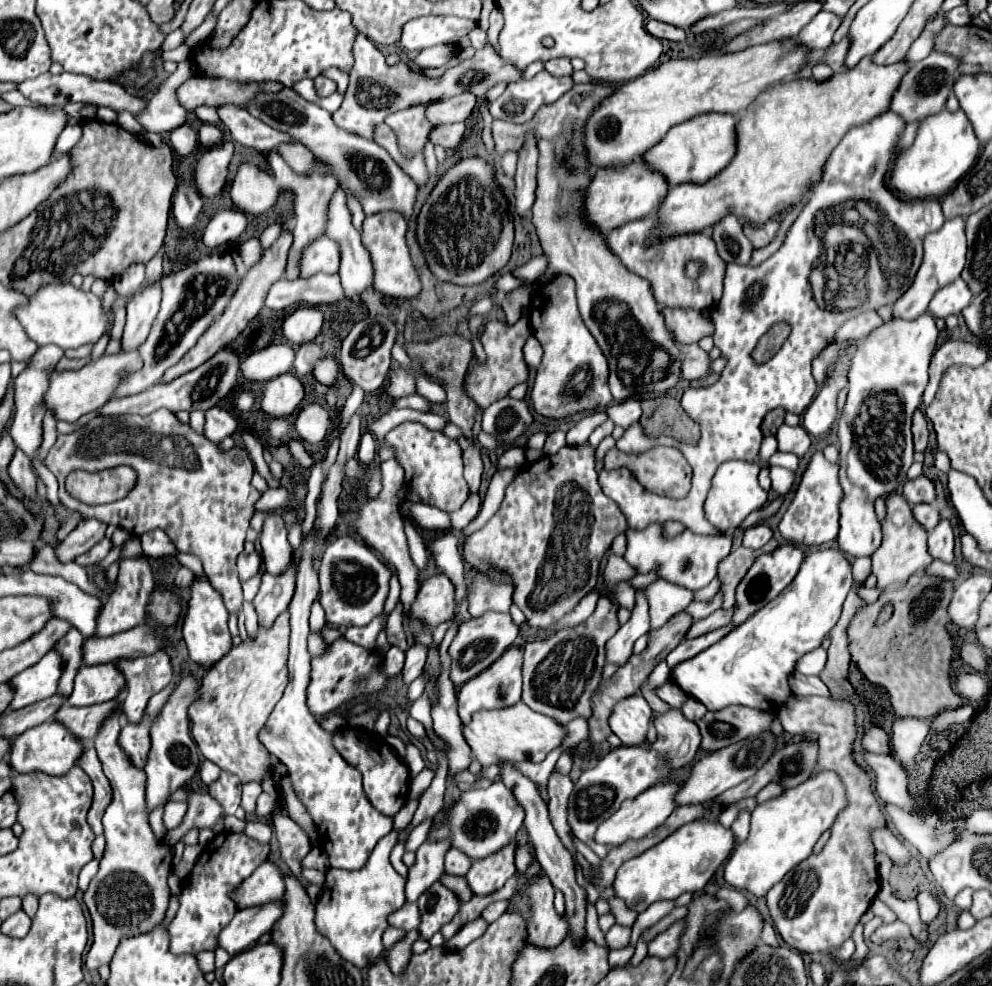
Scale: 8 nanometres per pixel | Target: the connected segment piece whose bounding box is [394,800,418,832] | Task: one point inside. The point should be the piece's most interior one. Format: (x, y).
(404, 817)

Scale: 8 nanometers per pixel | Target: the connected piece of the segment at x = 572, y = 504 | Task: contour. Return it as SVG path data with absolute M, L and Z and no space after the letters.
M590 444L566 446L554 456L544 456L538 462L524 466L516 480L506 488L498 512L480 530L466 538L464 560L492 582L510 584L514 588L512 600L524 612L526 622L534 630L544 630L570 614L574 606L598 586L600 560L610 550L614 538L624 534L626 528L626 516L600 488L595 470L595 450Z

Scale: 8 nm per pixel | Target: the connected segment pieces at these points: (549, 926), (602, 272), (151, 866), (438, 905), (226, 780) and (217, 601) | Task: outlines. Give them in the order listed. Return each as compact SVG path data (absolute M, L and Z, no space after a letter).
M544 870L526 878L516 888L514 896L508 902L508 910L512 910L512 912L520 910L522 916L526 918L526 930L528 930L528 942L530 944L552 948L552 946L558 946L568 932L568 922L564 920L564 916L558 916L554 910L554 886L552 886L552 882Z
M600 82L574 84L574 90L566 92L554 106L542 106L528 124L518 126L494 120L492 138L500 156L506 152L518 154L526 132L534 130L540 158L532 224L548 258L548 270L538 282L544 284L556 274L570 274L574 278L580 316L610 364L614 402L624 402L636 394L658 394L672 388L680 380L680 352L664 328L664 318L650 284L622 266L622 260L608 248L606 236L586 218L586 190L596 166L588 158L584 130L588 118L612 92L614 86L602 86Z
M110 718L110 722L102 726L102 734L96 738L96 752L102 760L104 774L112 784L114 798L102 818L106 854L100 860L96 878L90 882L90 888L84 894L84 904L90 910L94 932L94 942L86 954L88 970L96 970L100 964L110 962L120 936L134 936L154 928L154 924L164 918L170 900L166 878L172 868L172 850L158 842L150 830L144 802L146 774L144 770L134 770L130 760L122 754L118 746L120 728L120 718Z
M436 882L430 886L430 890L426 890L426 894L422 894L418 908L422 914L422 922L418 926L420 938L430 940L444 924L450 922L450 918L456 916L460 904L458 898L446 886L442 886L442 882Z
M222 772L220 778L208 786L208 792L214 800L218 800L222 804L222 808L226 810L226 816L234 814L236 808L240 806L240 798L242 798L242 784L238 778L234 778L234 774L226 774Z
M196 576L190 586L190 600L188 600L186 616L184 616L184 642L188 644L188 652L194 662L200 662L208 668L230 650L232 642L230 642L226 620L228 620L228 610L218 590L214 590L206 578Z

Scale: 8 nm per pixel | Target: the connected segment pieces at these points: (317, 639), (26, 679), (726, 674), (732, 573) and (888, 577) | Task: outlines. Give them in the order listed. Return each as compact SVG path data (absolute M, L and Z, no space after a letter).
M310 632L308 650L310 650L310 656L312 656L312 654L322 654L322 650L326 650L326 642L322 640L320 634L312 634L312 632Z
M50 650L38 664L14 676L10 680L10 684L14 686L14 700L10 710L20 710L24 706L30 706L34 702L54 696L58 692L62 668L64 668L64 662L60 652Z
M838 548L808 554L794 582L778 598L752 614L718 644L672 668L674 682L708 710L720 710L730 704L778 710L790 698L788 676L794 672L796 660L804 652L818 648L822 638L828 636L840 618L850 588L852 568Z
M774 538L760 550L746 550L740 546L728 558L724 558L724 562L720 562L718 576L722 580L722 590L724 590L724 608L732 608L736 604L736 588L752 564L756 562L756 558L775 550L778 546Z
M892 492L886 498L886 518L882 520L882 536L882 546L872 554L872 574L878 578L880 590L886 590L888 586L906 584L912 574L926 570L934 562L926 548L928 532L916 522L910 504L898 492Z

